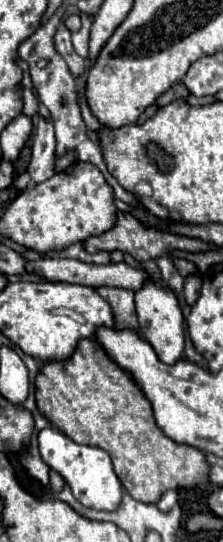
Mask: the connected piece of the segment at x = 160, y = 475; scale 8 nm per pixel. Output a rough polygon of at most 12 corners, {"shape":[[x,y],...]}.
{"shape":[[93,339],[45,361],[37,409],[157,503],[207,477]]}

